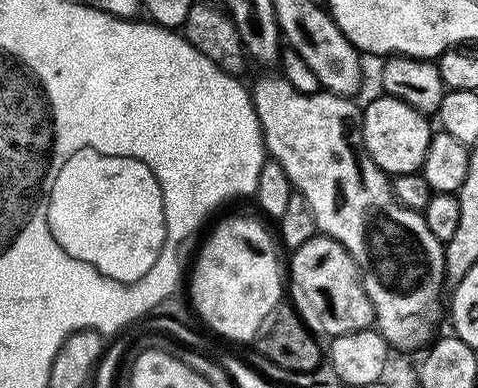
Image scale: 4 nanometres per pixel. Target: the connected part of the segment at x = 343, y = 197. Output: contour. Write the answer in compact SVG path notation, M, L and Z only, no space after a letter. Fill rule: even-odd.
M261 73L261 76L257 79L257 84L251 87L253 108L255 109L257 120L261 126L261 135L265 139L265 150L268 158L274 163L283 165L283 173L287 173L287 177L293 182L294 192L302 195L307 201L307 205L311 205L311 213L317 222L318 232L327 237L331 237L335 241L339 241L343 245L343 249L347 249L347 253L351 253L351 257L357 263L357 268L361 270L361 284L365 287L367 297L373 303L373 317L376 330L381 332L384 339L388 339L390 348L397 350L398 347L401 351L413 351L416 347L421 346L421 348L424 348L426 344L434 338L433 326L437 323L437 314L439 314L440 311L442 314L443 311L441 290L447 287L447 280L445 278L445 249L443 243L431 233L422 212L407 209L393 196L393 185L390 176L378 169L375 165L375 161L371 161L371 157L365 151L365 142L361 136L362 108L360 106L356 107L356 105L353 104L356 102L354 102L352 98L343 95L331 95L324 89L318 90L312 95L304 95L303 92L296 91L288 79L282 77L280 74L277 74L278 76L273 74L277 73Z

